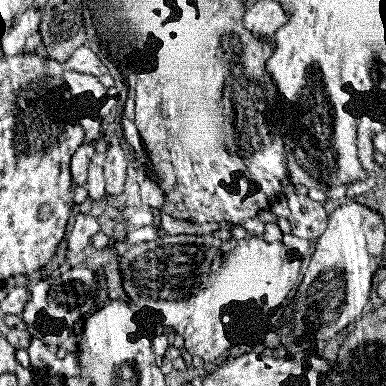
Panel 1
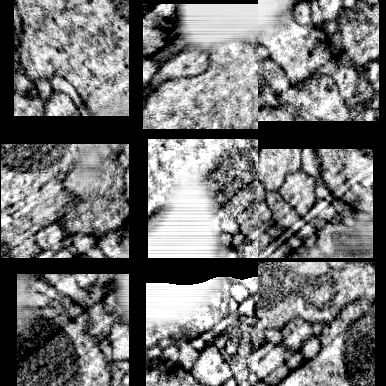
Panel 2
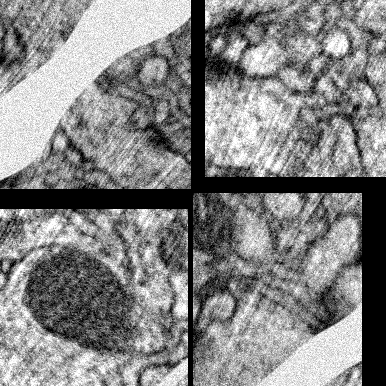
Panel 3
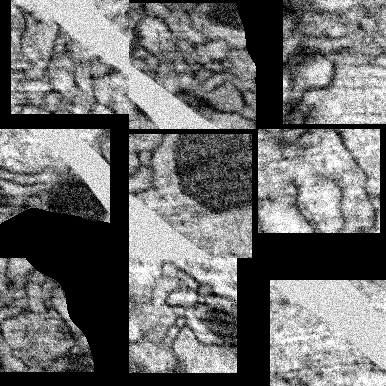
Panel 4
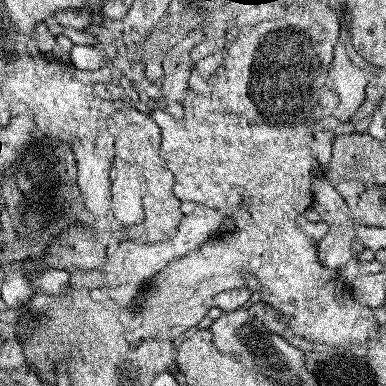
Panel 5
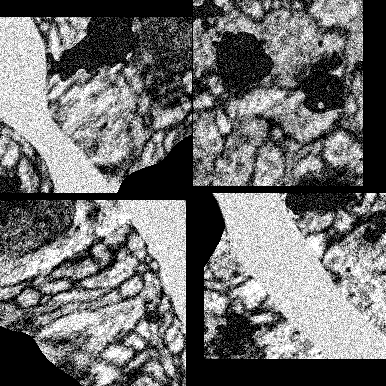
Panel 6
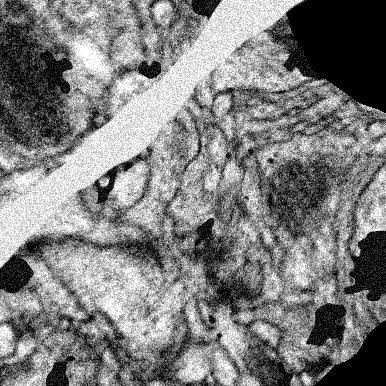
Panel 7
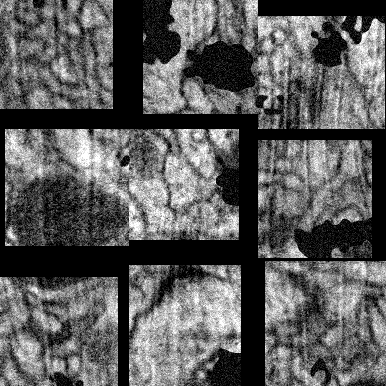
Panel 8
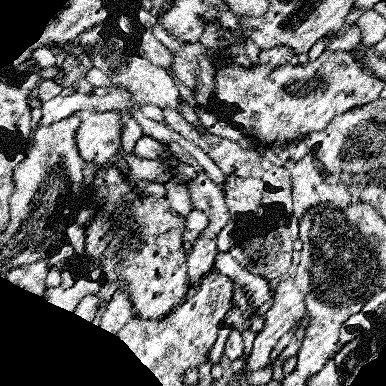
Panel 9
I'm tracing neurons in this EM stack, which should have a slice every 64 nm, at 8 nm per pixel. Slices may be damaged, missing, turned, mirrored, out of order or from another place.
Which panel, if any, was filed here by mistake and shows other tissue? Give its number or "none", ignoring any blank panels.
1

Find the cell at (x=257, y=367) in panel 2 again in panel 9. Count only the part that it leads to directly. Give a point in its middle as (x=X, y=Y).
(x=201, y=260)

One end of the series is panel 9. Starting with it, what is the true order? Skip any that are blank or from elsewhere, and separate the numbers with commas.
9, 8, 7, 6, 5, 4, 3, 2

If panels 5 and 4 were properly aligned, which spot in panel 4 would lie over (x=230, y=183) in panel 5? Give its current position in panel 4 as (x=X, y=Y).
(x=292, y=346)

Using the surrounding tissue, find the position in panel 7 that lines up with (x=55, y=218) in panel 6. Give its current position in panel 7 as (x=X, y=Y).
(x=286, y=181)

